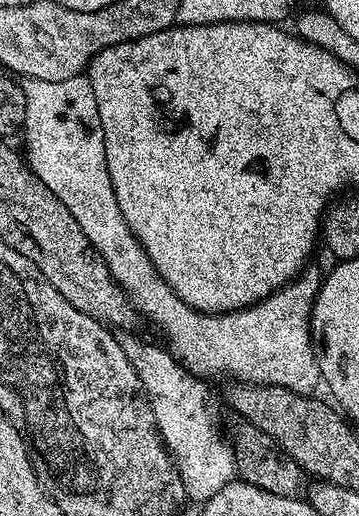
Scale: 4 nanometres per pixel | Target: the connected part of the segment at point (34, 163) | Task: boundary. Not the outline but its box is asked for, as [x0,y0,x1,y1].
[21,75,323,395]

